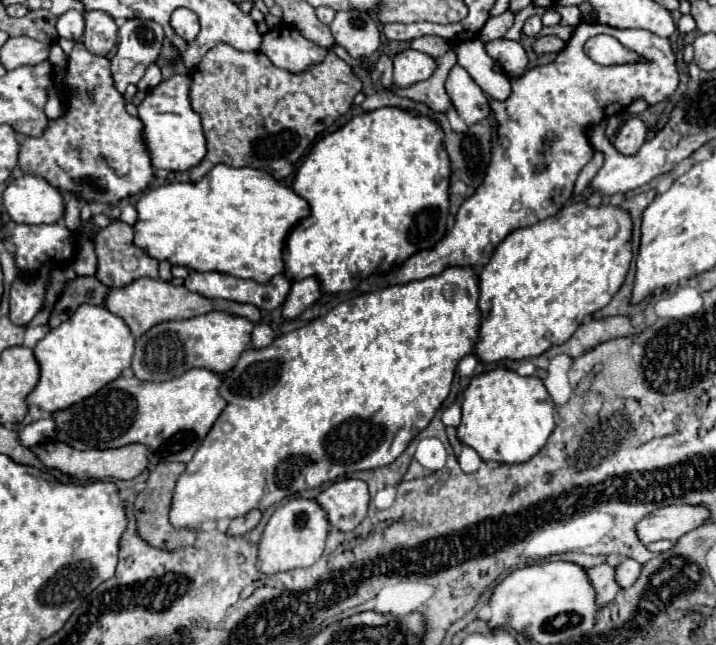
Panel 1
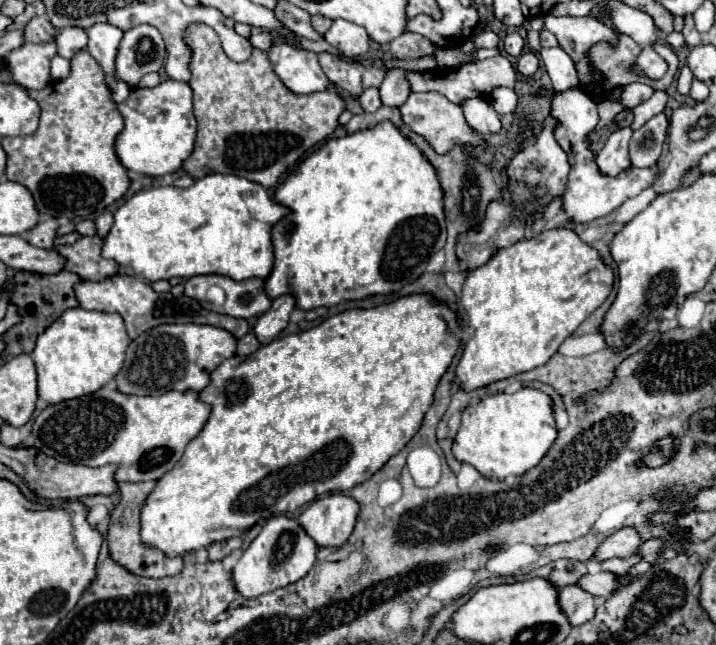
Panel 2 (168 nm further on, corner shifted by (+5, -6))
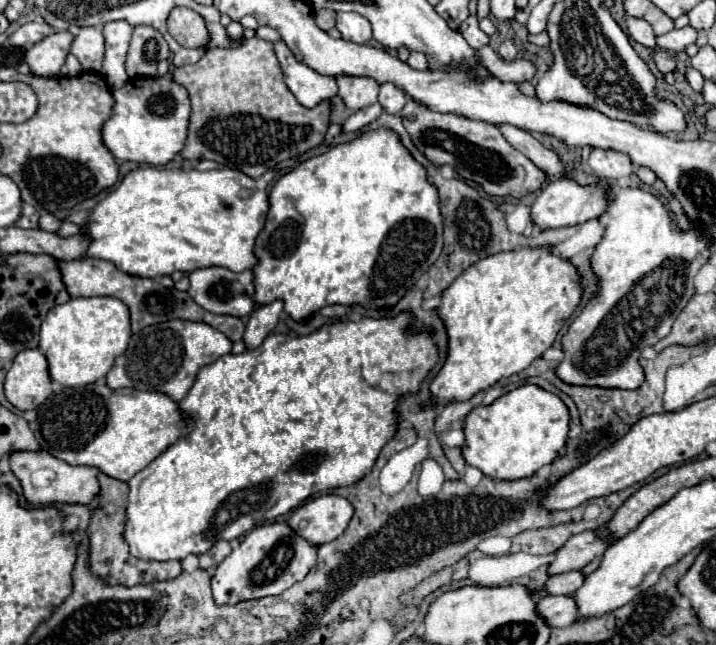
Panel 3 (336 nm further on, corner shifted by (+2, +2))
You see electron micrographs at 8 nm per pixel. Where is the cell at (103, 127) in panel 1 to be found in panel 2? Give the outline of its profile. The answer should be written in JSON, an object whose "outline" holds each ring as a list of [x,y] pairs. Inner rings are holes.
{"outline":[[[79,50],[71,58],[71,72],[65,80],[49,82],[43,90],[29,90],[29,94],[41,106],[41,122],[37,132],[31,136],[1,138],[1,146],[7,152],[7,178],[25,184],[33,192],[37,208],[43,214],[51,212],[71,220],[99,216],[107,206],[119,200],[131,184],[127,168],[115,154],[115,140],[121,134],[125,120],[111,98],[103,68],[89,56],[87,50]]]}

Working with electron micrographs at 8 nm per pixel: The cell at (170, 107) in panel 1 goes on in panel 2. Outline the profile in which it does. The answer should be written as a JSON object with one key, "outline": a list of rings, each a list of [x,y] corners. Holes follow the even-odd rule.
{"outline":[[[165,80],[155,88],[135,88],[119,106],[125,128],[117,136],[115,150],[127,170],[145,176],[165,176],[177,172],[191,156],[195,144],[197,122],[193,116],[191,88],[187,82]]]}

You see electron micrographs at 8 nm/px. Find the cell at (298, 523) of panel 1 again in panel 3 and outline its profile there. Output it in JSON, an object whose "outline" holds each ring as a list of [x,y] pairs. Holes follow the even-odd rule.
{"outline":[[[286,522],[262,524],[250,530],[242,542],[224,558],[212,574],[212,598],[218,604],[234,604],[244,600],[258,600],[272,594],[282,594],[292,584],[304,580],[316,564],[316,546],[300,538]]]}

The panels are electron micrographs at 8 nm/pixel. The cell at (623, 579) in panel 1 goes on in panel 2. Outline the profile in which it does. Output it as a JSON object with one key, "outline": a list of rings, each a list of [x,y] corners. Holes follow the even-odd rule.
{"outline":[[[597,572],[597,574],[585,574],[577,582],[583,590],[589,590],[597,598],[609,598],[619,584],[619,574],[615,572]]]}

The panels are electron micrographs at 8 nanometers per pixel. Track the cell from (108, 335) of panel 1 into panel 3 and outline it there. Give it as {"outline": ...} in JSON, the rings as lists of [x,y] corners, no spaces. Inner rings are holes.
{"outline":[[[110,296],[70,298],[52,308],[40,328],[40,350],[44,352],[50,376],[62,386],[86,386],[104,378],[114,360],[126,350],[130,340],[128,306]]]}

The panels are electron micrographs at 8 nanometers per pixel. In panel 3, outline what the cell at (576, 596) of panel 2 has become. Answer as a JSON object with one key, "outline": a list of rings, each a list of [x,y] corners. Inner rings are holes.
{"outline":[[[542,596],[536,600],[536,612],[550,628],[566,628],[576,622],[576,604],[570,596]]]}

